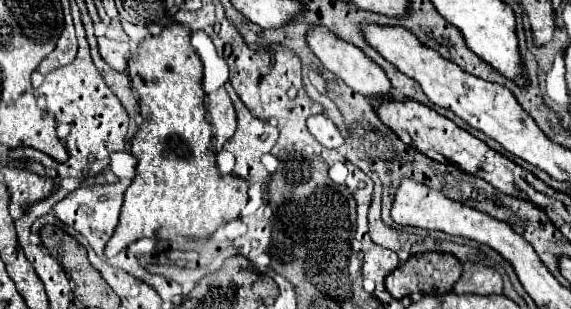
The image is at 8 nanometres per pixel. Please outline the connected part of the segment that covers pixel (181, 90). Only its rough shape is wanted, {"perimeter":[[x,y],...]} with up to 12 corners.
{"perimeter":[[186,25],[128,61],[136,175],[104,247],[210,237],[248,203],[220,175]]}

